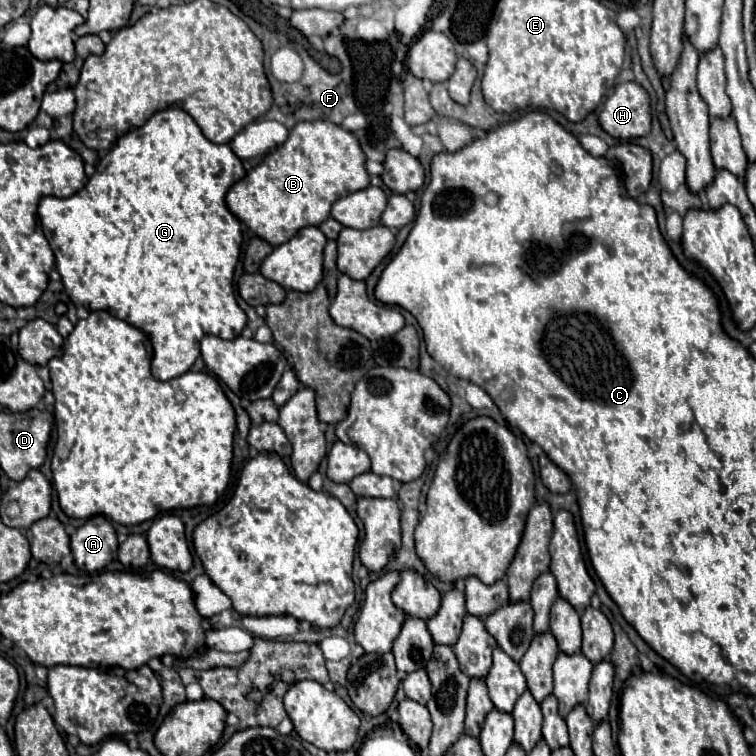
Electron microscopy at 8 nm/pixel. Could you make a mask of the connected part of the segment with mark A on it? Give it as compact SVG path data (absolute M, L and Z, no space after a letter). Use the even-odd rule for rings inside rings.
M95 515L87 519L71 535L71 553L75 565L81 571L101 571L105 569L117 553L117 533L113 525L103 517Z

